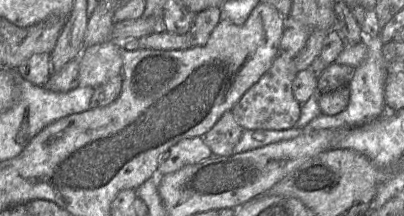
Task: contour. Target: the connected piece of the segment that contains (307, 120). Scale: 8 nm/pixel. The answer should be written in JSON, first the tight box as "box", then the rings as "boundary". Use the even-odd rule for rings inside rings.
{"box":[294,36,388,130],"boundary":[[[379,36],[369,38],[357,44],[345,45],[335,63],[355,68],[353,77],[348,84],[350,95],[346,108],[335,115],[321,114],[318,105],[318,98],[321,93],[316,87],[315,93],[312,94],[309,100],[301,104],[300,117],[294,128],[306,127],[307,130],[348,130],[382,117],[387,112],[384,86],[388,76],[387,63],[383,58],[382,46],[383,43]]]}

